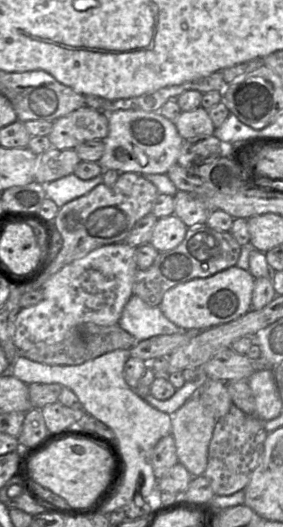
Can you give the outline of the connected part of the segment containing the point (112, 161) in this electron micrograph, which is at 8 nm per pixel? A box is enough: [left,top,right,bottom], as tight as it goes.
[98,110,184,175]

